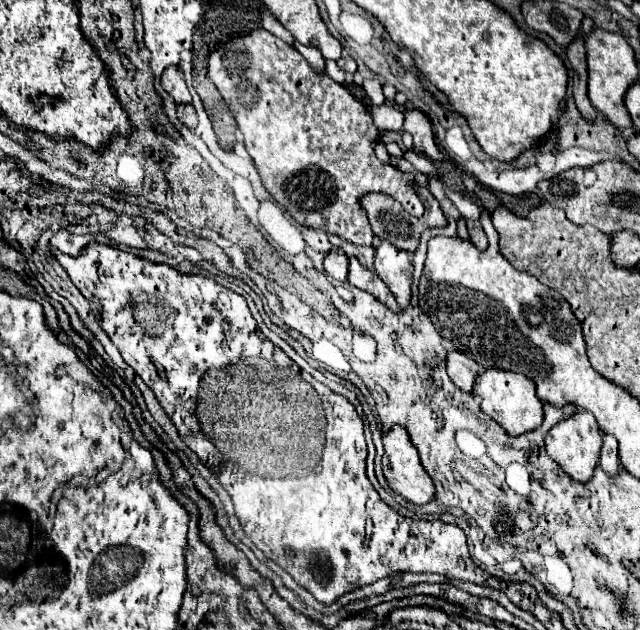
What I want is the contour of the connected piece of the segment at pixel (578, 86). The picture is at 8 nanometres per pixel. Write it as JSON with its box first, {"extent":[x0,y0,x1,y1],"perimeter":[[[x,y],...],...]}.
{"extent":[568,38,596,122],"perimeter":[[[576,38],[568,50],[568,60],[572,64],[572,70],[574,70],[574,78],[572,78],[572,92],[574,92],[574,102],[576,102],[576,108],[580,110],[580,114],[594,122],[596,120],[596,110],[592,108],[588,96],[586,96],[586,78],[588,78],[588,68],[586,68],[586,48],[584,48],[584,38]]]}

